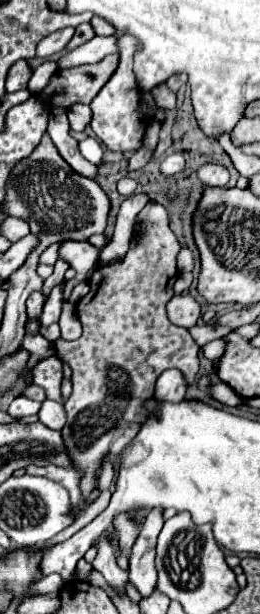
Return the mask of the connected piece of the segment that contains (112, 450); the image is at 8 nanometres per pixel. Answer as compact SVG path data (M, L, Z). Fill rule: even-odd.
M149 202L135 220L135 230L133 230L127 256L115 264L95 268L89 278L91 292L77 302L77 316L83 324L81 338L75 342L67 342L59 338L55 342L57 354L65 362L69 362L73 370L73 392L65 402L67 424L61 434L67 452L71 454L71 458L75 458L75 468L83 470L81 490L85 494L91 494L91 490L97 484L95 476L101 468L103 456L121 454L121 450L135 438L135 434L147 420L145 402L153 396L155 382L161 376L161 372L167 368L181 370L187 386L197 380L199 346L191 338L189 330L171 324L165 312L165 304L171 300L173 284L179 276L175 266L175 258L179 250L181 246L169 228L167 210L157 202Z

